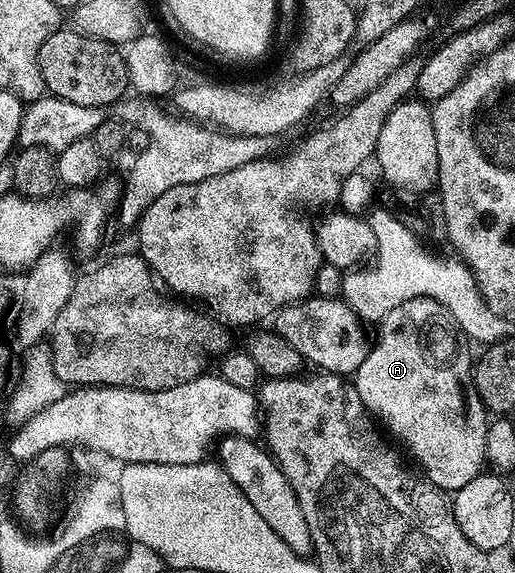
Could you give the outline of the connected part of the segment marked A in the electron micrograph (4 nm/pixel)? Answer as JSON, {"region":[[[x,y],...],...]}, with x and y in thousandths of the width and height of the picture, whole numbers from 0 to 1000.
{"region":[[[839,520],[786,524],[755,538],[755,545],[736,557],[732,574],[736,578],[724,583],[724,602],[715,609],[709,628],[701,628],[701,642],[693,642],[685,654],[693,691],[701,691],[715,723],[759,749],[761,766],[777,764],[798,784],[800,796],[821,812],[819,825],[831,841],[862,859],[903,852],[911,838],[940,825],[946,806],[942,761],[950,735],[950,717],[922,681],[918,618],[915,621],[907,606],[907,585],[883,564],[876,546]]]}

